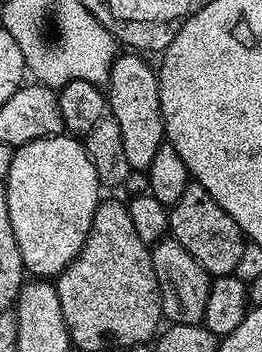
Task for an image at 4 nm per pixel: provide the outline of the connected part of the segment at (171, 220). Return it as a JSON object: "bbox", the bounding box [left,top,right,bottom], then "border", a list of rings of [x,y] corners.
{"bbox":[168,182,246,277],"border":[[[190,182],[186,190],[182,190],[182,198],[178,198],[176,204],[171,205],[168,214],[168,230],[171,239],[178,241],[202,266],[208,271],[209,277],[230,276],[235,273],[238,262],[242,259],[242,250],[246,243],[244,231],[206,194],[206,190],[195,182]]]}

